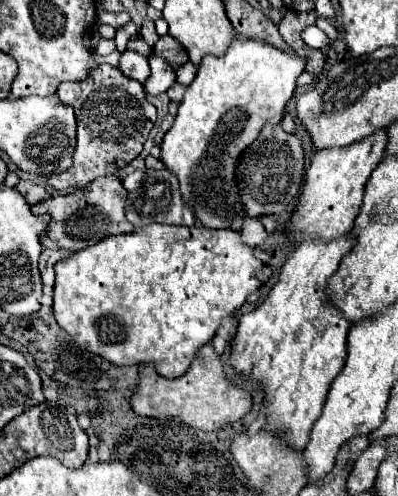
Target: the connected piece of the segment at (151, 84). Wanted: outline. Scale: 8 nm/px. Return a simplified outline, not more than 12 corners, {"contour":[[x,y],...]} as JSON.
{"contour":[[157,55],[149,57],[149,95],[161,95],[175,83],[175,71]]}

